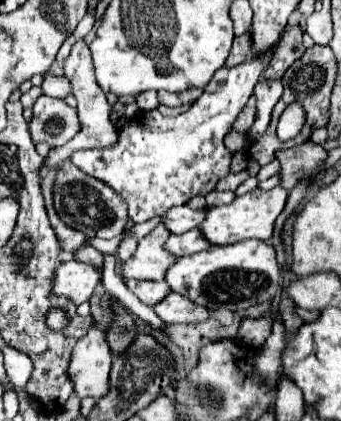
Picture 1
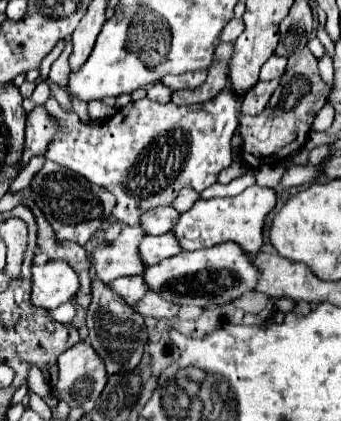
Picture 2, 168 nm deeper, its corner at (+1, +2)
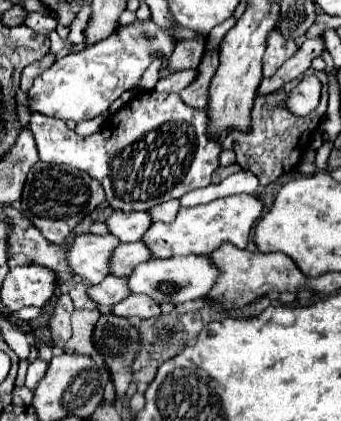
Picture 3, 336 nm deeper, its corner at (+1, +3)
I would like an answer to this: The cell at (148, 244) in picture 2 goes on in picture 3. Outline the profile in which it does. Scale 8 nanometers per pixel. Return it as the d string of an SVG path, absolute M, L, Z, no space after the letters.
M141 240L133 244L121 244L113 250L109 274L125 278L125 274L129 274L133 266L137 266L139 262L147 262L147 260L149 260L149 252L145 250L145 244Z

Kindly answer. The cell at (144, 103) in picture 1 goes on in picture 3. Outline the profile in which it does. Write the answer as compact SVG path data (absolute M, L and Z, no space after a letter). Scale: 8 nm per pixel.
M181 70L181 72L175 72L173 76L161 78L155 88L157 88L159 92L181 92L181 90L187 88L195 78L197 78L197 70Z

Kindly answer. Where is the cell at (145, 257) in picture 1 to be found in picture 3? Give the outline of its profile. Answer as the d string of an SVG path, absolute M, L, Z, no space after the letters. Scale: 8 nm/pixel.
M81 234L73 238L65 258L73 274L89 284L99 284L109 274L109 258L117 244L117 238L111 234Z

